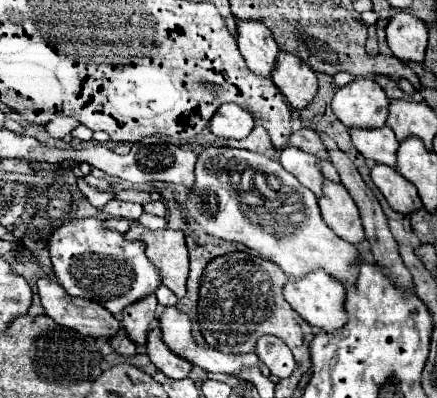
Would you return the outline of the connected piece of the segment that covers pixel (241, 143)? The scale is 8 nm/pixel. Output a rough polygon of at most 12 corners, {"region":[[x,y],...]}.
{"region":[[255,126],[243,140],[227,140],[223,146],[235,146],[249,152],[277,158],[265,128]]}

